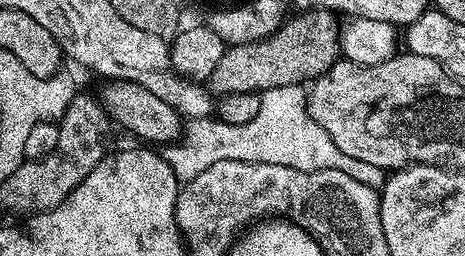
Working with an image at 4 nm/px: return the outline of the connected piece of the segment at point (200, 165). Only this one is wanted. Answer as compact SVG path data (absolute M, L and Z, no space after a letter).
M292 85L275 87L261 94L259 111L251 123L228 125L220 119L190 120L184 126L181 140L164 146L163 156L175 171L178 182L184 183L195 179L199 171L207 171L207 167L223 163L223 159L275 163L279 167L295 167L295 171L308 173L327 171L326 165L317 165L317 161L313 161L313 157L321 157L321 149L325 149L325 145L329 145L329 153L339 151L323 127L310 123L306 90Z

